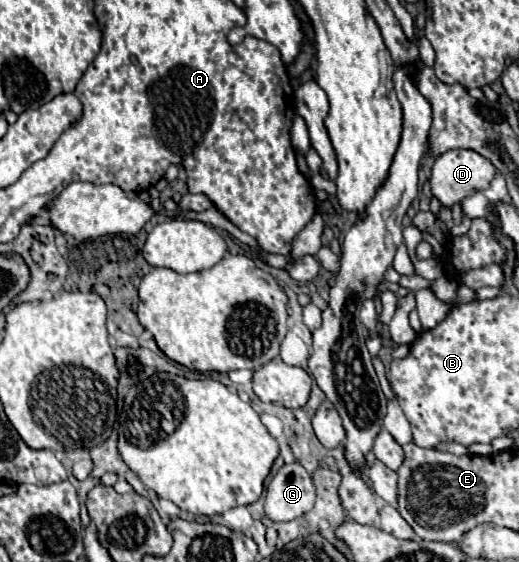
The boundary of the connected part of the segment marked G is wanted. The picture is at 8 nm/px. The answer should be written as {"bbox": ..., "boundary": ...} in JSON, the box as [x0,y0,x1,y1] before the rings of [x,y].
{"bbox":[265,462,315,522],"boundary":[[[293,462],[285,464],[267,484],[265,516],[275,522],[289,522],[307,514],[315,504],[315,486],[307,470]]]}

